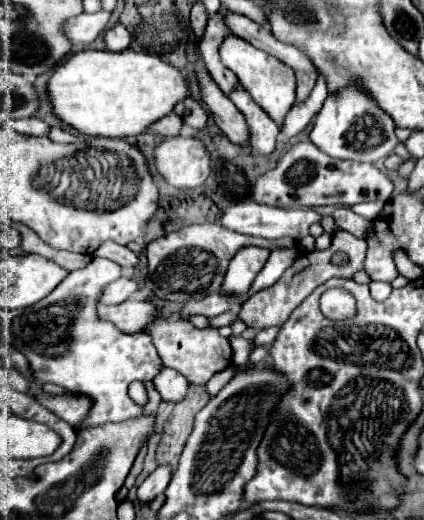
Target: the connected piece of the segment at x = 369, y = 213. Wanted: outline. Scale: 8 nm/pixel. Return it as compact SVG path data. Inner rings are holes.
M370 201L370 203L360 203L360 205L354 205L354 213L364 217L364 219L374 219L378 213L382 211L382 201Z

